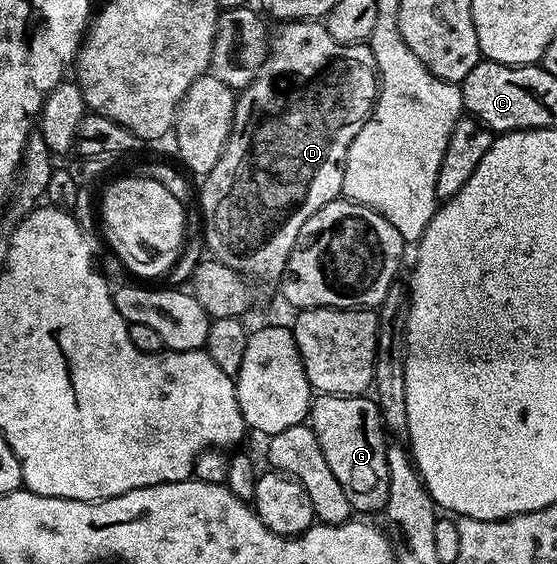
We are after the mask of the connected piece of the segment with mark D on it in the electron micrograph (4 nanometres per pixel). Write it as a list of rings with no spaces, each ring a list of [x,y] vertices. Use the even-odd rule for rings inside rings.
[[[292,19],[280,22],[276,27],[279,28],[276,31],[274,28],[269,39],[269,54],[265,65],[261,65],[254,81],[238,92],[235,101],[235,116],[227,144],[217,165],[213,165],[208,175],[202,176],[203,188],[200,191],[198,188],[197,199],[199,195],[199,207],[203,210],[203,239],[211,250],[208,252],[225,265],[229,265],[234,271],[241,272],[242,275],[248,277],[260,275],[263,279],[276,278],[275,280],[278,280],[287,270],[287,262],[293,253],[297,233],[301,233],[301,225],[305,225],[305,221],[309,221],[309,217],[313,217],[317,209],[329,205],[329,201],[343,195],[343,170],[349,153],[349,145],[353,145],[353,137],[361,133],[361,129],[367,123],[367,118],[371,116],[371,110],[375,107],[375,100],[379,98],[379,66],[367,43],[336,41],[322,22],[314,19]]]

